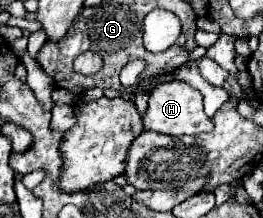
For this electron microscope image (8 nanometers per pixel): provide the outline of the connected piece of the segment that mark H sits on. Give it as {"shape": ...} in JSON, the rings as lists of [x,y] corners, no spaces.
{"shape":[[[171,80],[155,86],[149,96],[149,106],[143,114],[145,130],[155,130],[167,136],[199,136],[203,132],[211,132],[211,120],[203,112],[203,96],[191,88],[187,82]]]}

